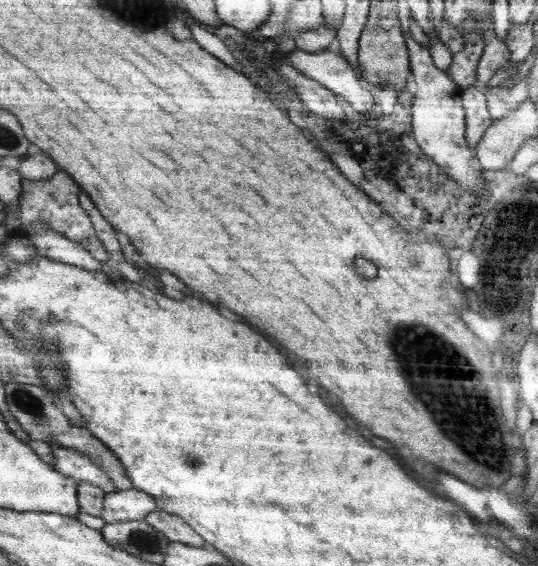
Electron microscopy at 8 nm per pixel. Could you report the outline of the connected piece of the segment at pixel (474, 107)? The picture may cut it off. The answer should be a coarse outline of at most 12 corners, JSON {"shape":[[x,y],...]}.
{"shape":[[465,89],[467,147],[474,150],[493,121],[485,91]]}

